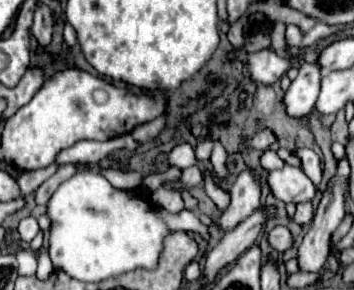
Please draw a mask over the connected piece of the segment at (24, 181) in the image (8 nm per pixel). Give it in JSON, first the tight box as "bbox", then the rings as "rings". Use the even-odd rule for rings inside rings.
{"bbox":[18,162,60,196],"rings":[[[52,162],[52,164],[46,166],[46,168],[32,170],[32,172],[22,172],[22,174],[18,176],[18,188],[20,188],[20,194],[22,194],[22,196],[32,194],[46,178],[50,178],[50,176],[58,170],[58,166],[60,166],[60,164]]]}

